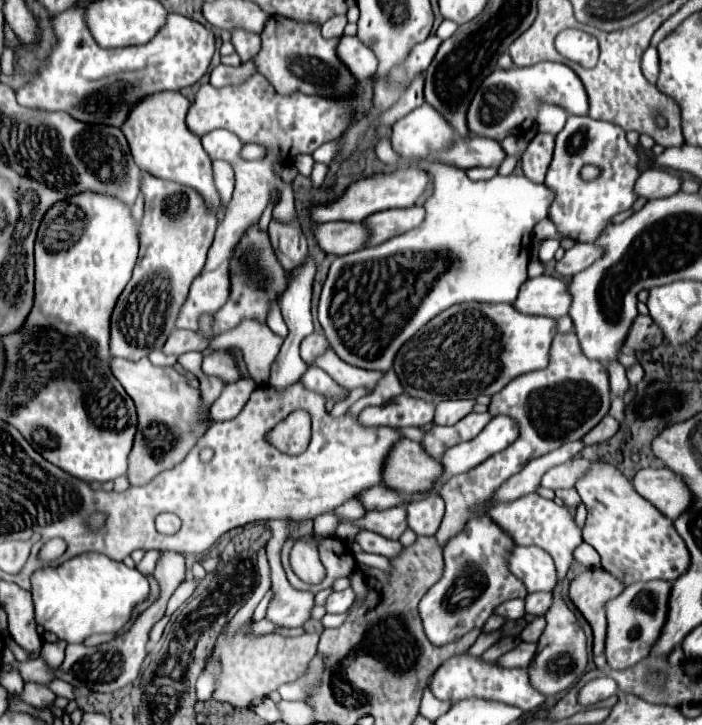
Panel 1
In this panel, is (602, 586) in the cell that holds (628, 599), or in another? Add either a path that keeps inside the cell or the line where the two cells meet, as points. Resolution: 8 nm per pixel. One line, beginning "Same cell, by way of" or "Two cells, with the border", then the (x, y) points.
Two cells, with the border (604, 653), (605, 640), (607, 637), (607, 612), (605, 612), (605, 604), (611, 598), (618, 596), (618, 593), (621, 593), (623, 591), (625, 584)

